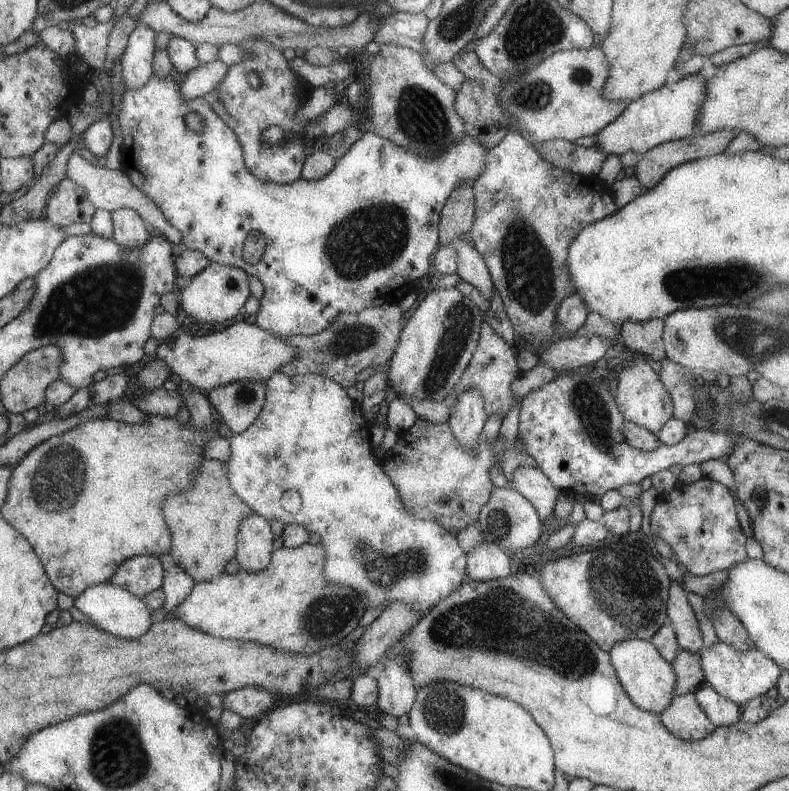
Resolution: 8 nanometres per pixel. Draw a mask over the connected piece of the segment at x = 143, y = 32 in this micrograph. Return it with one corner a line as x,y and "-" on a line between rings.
143,23
129,33
121,62
125,90
137,90
152,77
155,35
156,32

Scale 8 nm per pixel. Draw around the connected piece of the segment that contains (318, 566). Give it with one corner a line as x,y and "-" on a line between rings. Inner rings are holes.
305,542
294,549
287,547
277,548
270,558
270,564
262,571
252,573
244,571
243,569
238,569
231,574
225,572
218,574
218,576
211,581
194,582
193,588
189,591
189,594
174,608
175,617
181,619
187,625
202,630
204,633
209,633
211,636
217,636
224,639
237,639
238,641
258,642
262,645
269,645
276,649
283,649
284,651
291,651
292,653
302,655
313,654
324,646
337,645
341,638
347,636
347,634
358,625
359,619
366,610
366,605
368,604
368,600
364,599
361,595
358,595
350,586
328,581
324,577
325,562
324,546
321,542
313,545

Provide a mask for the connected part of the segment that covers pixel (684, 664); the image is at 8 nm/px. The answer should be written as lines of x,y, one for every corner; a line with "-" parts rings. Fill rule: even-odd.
680,649
672,660
676,676
675,695
694,693
705,684
705,674
702,670
700,652
692,653

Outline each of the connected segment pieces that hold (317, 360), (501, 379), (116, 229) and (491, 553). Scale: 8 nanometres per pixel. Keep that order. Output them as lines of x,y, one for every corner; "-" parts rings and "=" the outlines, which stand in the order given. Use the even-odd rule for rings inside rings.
383,303
356,313
339,313
329,326
312,335
279,337
296,350
296,356
293,361
283,365
276,372
281,371
286,375
315,373
333,379
339,383
339,386
353,386
355,376
363,368
383,364
389,361
391,354
395,354
397,336
401,330
401,318
403,312
399,310
398,303
=
485,322
482,323
481,336
478,338
478,346
474,350
473,356
470,358
466,370
463,372
459,381
455,384
452,393
441,401
448,404
448,410
455,402
456,396
463,392
463,389
475,387
482,394
482,405
487,417
494,412
500,412
503,416
511,408
513,398
509,391
510,382
521,371
517,369
517,349
507,346
506,342
=
130,208
117,209
113,216
113,237
124,249
143,246
149,234
143,226
143,219
=
483,542
466,554
466,572
466,579
479,582
509,577
509,558
499,545

